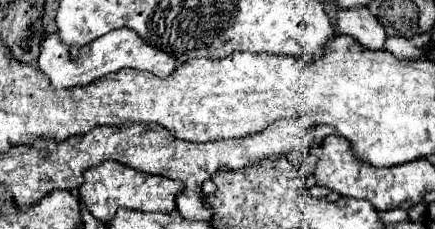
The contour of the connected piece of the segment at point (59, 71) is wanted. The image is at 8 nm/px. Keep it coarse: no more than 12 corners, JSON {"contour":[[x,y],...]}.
{"contour":[[132,29],[110,31],[70,57],[56,33],[38,69],[54,89],[86,87],[124,67],[168,77],[176,59]]}

